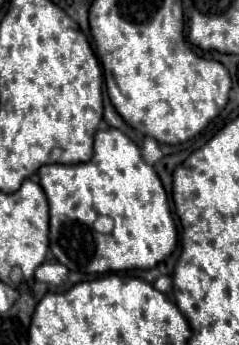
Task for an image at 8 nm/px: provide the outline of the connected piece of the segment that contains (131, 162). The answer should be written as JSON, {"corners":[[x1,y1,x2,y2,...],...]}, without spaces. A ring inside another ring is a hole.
{"corners":[[105,129,105,131,97,131,95,133,95,153,89,161,85,163,77,163,77,165,43,165,39,171,39,183,47,195,47,201,49,201,49,249,51,253,55,255,55,259,59,263,63,263,67,269,71,271,81,271,81,273,117,273,117,271,129,271,129,269,151,269,155,267,157,263,161,263,165,257,169,257,177,245,177,227,175,227,175,221,173,221,173,215,171,215,171,209,169,209,169,203,167,203,167,195,165,195,165,189,155,173,155,169,151,165,147,165,141,157,141,151,139,147,119,129],[99,215,109,215,113,221,115,221,115,227,109,235,103,235,103,233,97,233,93,229,93,223]]}

